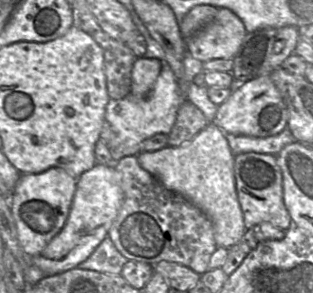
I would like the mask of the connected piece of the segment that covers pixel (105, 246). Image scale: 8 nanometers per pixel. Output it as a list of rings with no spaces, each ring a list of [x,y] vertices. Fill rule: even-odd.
[[[106,237],[92,253],[92,255],[86,261],[81,263],[78,268],[81,270],[93,270],[113,276],[119,276],[121,275],[123,266],[128,261],[129,260],[125,256],[123,256],[121,252],[117,249],[112,239]]]

